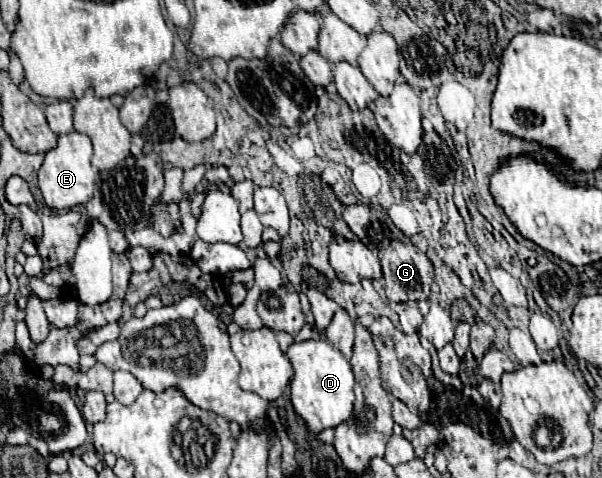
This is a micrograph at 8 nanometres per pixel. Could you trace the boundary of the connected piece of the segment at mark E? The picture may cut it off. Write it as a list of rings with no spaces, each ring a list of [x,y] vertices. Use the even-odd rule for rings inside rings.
[[[73,131],[73,133],[59,135],[57,147],[45,153],[45,161],[39,169],[39,189],[49,207],[69,209],[85,203],[93,195],[97,169],[91,165],[91,155],[93,155],[93,145],[89,137],[85,137],[83,133]]]

